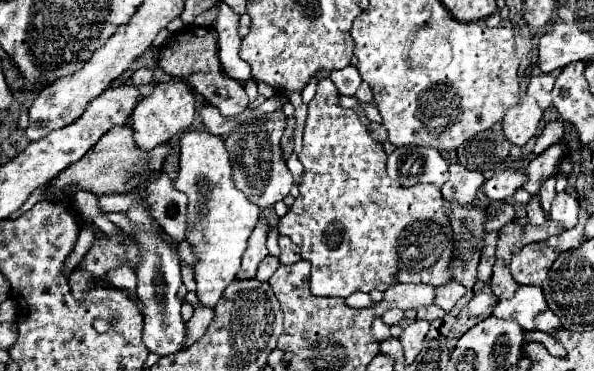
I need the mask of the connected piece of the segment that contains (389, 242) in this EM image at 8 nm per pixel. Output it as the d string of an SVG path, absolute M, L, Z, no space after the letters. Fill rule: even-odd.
M329 78L321 80L313 100L309 102L309 116L307 116L307 126L305 126L305 136L303 136L303 148L299 152L299 160L305 166L305 174L303 174L301 184L299 184L301 194L293 202L289 212L279 222L279 234L289 236L301 248L301 258L311 264L311 292L315 296L341 296L341 298L347 298L353 292L371 292L371 290L381 290L383 292L389 286L399 284L399 282L413 282L413 284L425 282L425 284L433 284L433 286L441 286L441 284L449 282L451 278L445 274L445 270L447 270L447 264L449 264L449 258L451 258L451 252L453 252L453 240L451 240L453 234L451 234L449 218L443 214L443 208L441 208L441 202L443 202L441 192L435 186L429 186L429 184L403 188L395 180L391 180L387 176L387 168L385 168L387 154L385 154L383 146L369 136L367 128L359 122L355 110L341 108L337 102L339 102L339 92L333 86L333 82Z

